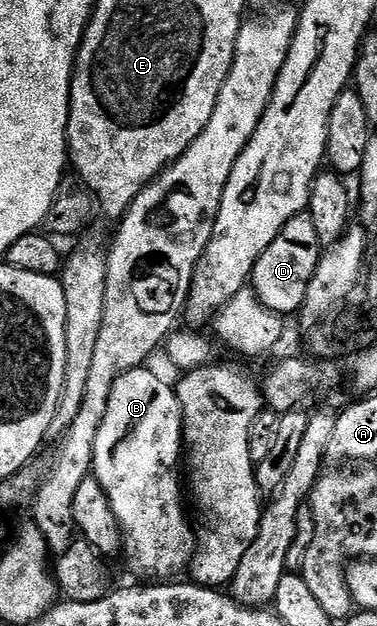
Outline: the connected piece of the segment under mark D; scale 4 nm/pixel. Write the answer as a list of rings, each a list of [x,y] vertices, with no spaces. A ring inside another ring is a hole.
[[[302,213],[291,217],[291,221],[283,225],[279,237],[275,237],[275,241],[271,241],[267,249],[263,249],[263,257],[259,257],[253,270],[251,286],[263,301],[263,305],[267,305],[267,309],[271,309],[279,316],[296,316],[304,305],[307,287],[311,284],[322,252],[319,236],[315,233],[315,224],[309,214]]]

